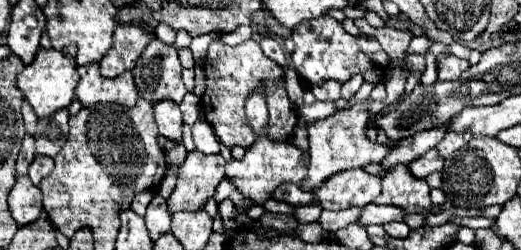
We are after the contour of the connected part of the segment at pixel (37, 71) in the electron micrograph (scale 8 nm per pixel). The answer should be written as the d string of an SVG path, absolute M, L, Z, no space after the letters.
M38 50L38 58L30 66L26 66L18 74L18 88L24 94L24 100L34 108L38 118L50 118L54 116L60 108L68 108L70 102L74 100L74 90L78 86L80 74L76 70L74 58L68 58L64 52L54 52L54 50Z

